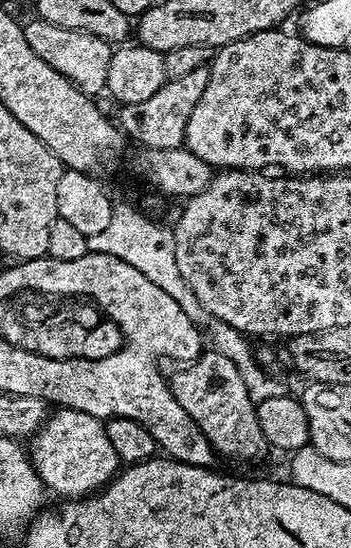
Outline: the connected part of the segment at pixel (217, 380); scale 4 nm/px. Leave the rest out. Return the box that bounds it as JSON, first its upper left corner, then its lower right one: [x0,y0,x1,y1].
[168,350,268,460]

